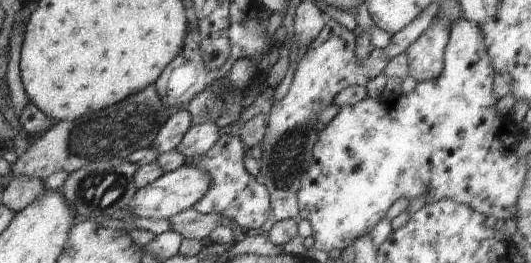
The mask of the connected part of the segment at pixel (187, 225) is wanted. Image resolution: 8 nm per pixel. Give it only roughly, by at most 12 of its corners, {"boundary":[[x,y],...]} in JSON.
{"boundary":[[194,208],[168,219],[183,238],[203,240],[217,226],[216,214]]}

